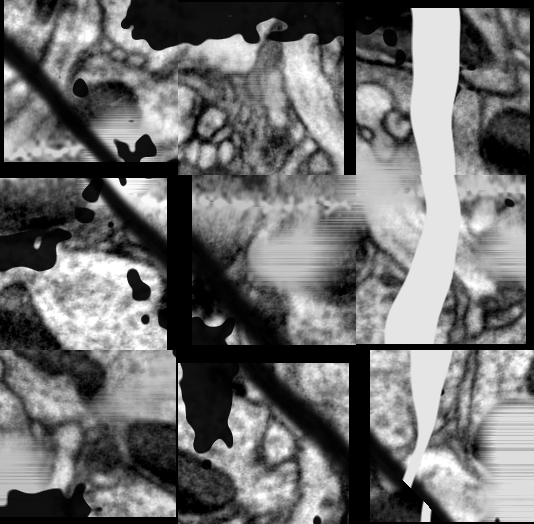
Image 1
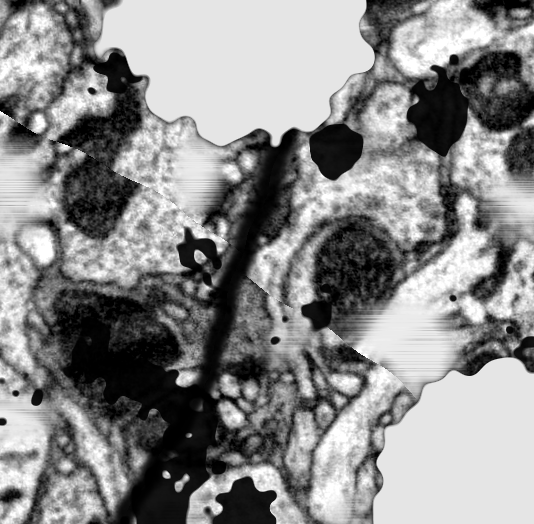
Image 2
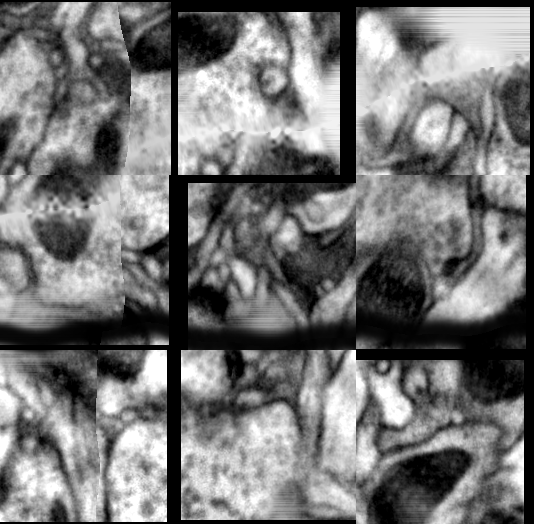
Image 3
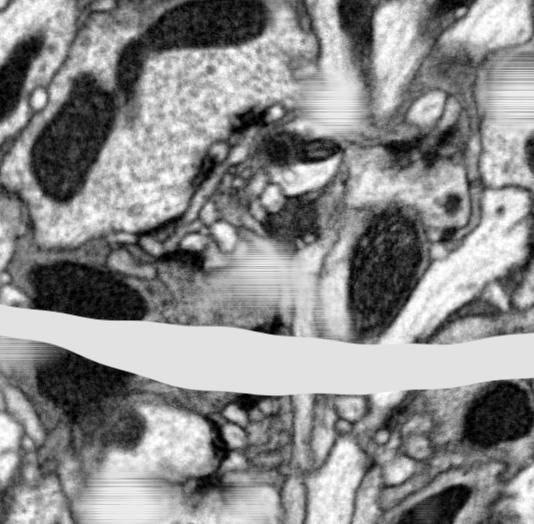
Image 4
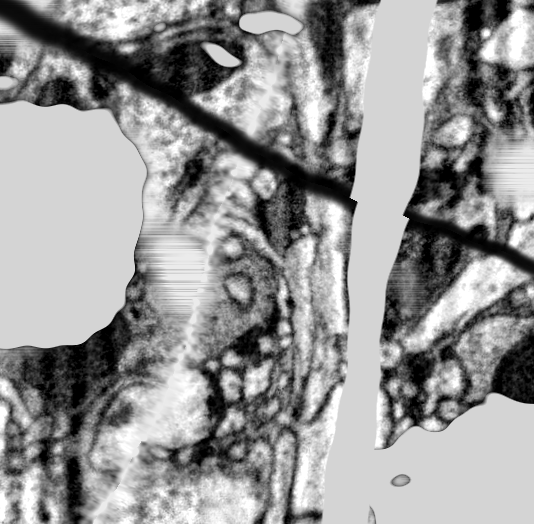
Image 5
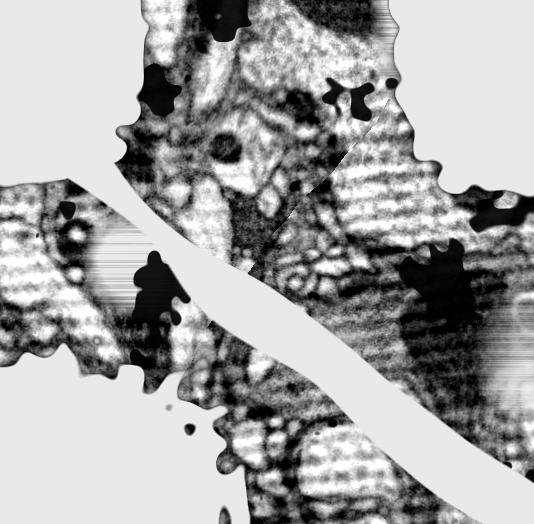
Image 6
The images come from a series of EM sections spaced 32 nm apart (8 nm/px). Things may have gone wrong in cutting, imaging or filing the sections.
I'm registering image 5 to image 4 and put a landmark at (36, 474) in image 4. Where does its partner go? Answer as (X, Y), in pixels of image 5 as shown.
(20, 457)

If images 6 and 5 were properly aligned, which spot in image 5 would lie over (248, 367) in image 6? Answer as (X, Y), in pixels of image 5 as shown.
(253, 291)

